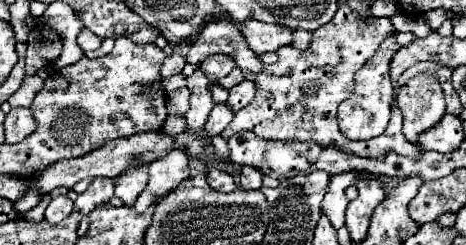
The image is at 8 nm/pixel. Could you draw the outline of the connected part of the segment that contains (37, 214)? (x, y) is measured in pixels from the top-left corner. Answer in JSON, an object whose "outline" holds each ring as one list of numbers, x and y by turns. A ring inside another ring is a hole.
{"outline":[[45,194,45,198,41,198,41,202,39,202,33,210,25,212,25,214,23,214,23,218,25,218,25,220,33,220,33,222,43,220,43,212,45,212,45,208,47,208,49,200,51,200,51,198,49,198,49,194]]}

